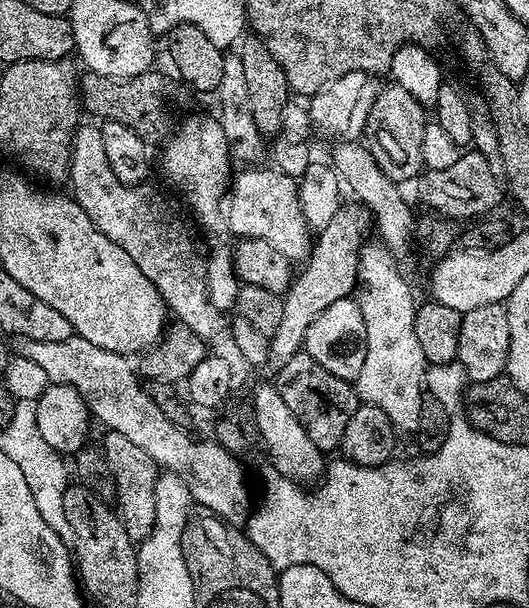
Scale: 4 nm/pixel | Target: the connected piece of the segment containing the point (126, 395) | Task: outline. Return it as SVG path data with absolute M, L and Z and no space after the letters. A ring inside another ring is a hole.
M75 335L70 339L62 339L62 343L24 341L22 347L23 357L34 359L34 363L46 371L51 384L69 385L79 391L91 416L95 420L97 417L105 425L105 430L126 435L126 439L142 447L142 451L146 451L146 455L150 455L150 459L154 459L161 470L180 476L188 485L193 502L201 510L214 513L229 523L245 520L249 512L248 493L244 490L241 458L225 451L214 439L195 441L185 426L175 425L166 419L158 403L150 399L133 362L131 365L128 362L131 360L125 354L94 347L94 343Z

